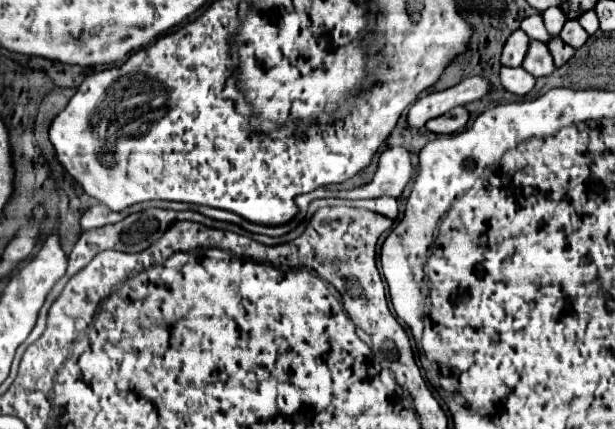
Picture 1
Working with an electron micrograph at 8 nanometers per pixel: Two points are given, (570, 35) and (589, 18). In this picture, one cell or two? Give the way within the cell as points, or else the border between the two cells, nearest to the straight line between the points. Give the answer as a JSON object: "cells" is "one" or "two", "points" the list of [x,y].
{"cells":"two","points":[[578,19],[579,24],[581,24],[581,26],[590,35]]}

